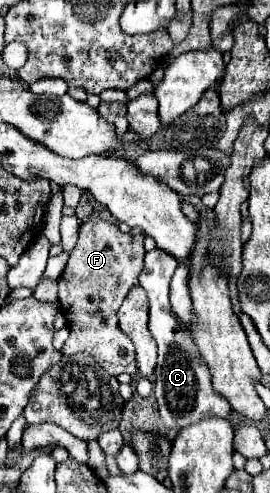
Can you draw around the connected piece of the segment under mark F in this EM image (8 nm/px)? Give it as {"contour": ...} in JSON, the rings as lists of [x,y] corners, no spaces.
{"contour":[[[92,218],[81,224],[79,240],[59,276],[59,304],[69,328],[69,338],[61,354],[73,356],[77,352],[89,352],[97,364],[113,376],[137,372],[135,346],[119,328],[117,310],[129,290],[139,282],[143,256],[145,248],[141,234],[123,234],[117,225],[102,219]]]}

